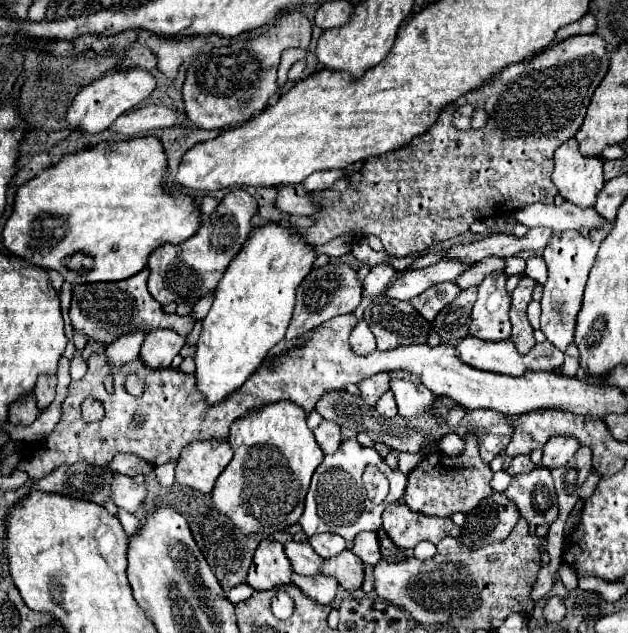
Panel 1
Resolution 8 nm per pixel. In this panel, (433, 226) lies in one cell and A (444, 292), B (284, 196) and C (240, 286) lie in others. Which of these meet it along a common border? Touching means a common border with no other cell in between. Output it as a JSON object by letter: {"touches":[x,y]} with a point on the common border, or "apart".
{"A":"apart","B":{"touches":[312,204]},"C":{"touches":[304,240]}}

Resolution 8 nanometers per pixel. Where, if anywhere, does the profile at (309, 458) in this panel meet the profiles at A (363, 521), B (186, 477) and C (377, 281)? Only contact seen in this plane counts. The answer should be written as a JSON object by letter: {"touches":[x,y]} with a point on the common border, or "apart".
{"A":{"touches":[309,487]},"B":{"touches":[225,467]},"C":"apart"}

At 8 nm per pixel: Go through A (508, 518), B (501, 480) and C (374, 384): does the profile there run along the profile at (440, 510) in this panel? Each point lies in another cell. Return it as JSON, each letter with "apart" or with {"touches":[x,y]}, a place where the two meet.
{"A":{"touches":[477,501]},"B":{"touches":[489,482]},"C":"apart"}

